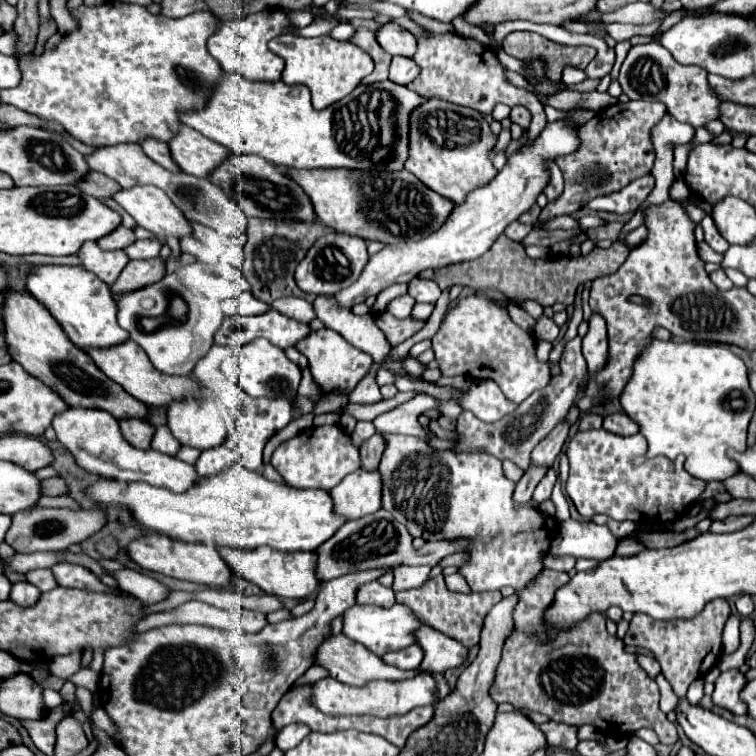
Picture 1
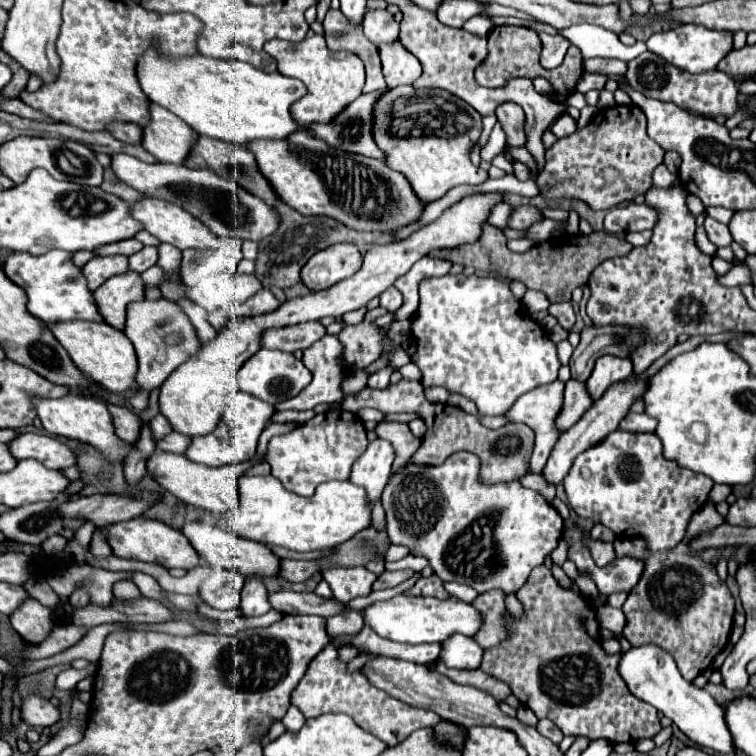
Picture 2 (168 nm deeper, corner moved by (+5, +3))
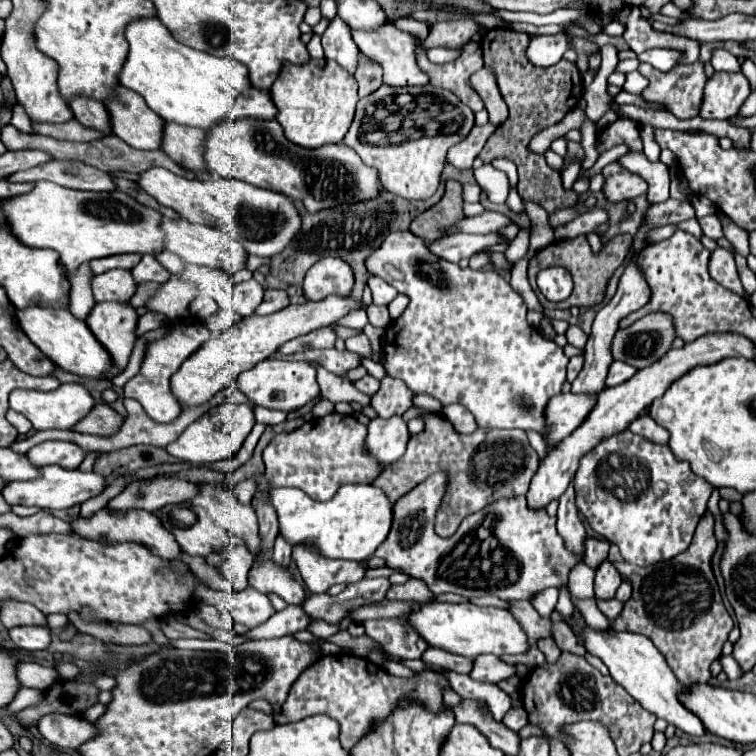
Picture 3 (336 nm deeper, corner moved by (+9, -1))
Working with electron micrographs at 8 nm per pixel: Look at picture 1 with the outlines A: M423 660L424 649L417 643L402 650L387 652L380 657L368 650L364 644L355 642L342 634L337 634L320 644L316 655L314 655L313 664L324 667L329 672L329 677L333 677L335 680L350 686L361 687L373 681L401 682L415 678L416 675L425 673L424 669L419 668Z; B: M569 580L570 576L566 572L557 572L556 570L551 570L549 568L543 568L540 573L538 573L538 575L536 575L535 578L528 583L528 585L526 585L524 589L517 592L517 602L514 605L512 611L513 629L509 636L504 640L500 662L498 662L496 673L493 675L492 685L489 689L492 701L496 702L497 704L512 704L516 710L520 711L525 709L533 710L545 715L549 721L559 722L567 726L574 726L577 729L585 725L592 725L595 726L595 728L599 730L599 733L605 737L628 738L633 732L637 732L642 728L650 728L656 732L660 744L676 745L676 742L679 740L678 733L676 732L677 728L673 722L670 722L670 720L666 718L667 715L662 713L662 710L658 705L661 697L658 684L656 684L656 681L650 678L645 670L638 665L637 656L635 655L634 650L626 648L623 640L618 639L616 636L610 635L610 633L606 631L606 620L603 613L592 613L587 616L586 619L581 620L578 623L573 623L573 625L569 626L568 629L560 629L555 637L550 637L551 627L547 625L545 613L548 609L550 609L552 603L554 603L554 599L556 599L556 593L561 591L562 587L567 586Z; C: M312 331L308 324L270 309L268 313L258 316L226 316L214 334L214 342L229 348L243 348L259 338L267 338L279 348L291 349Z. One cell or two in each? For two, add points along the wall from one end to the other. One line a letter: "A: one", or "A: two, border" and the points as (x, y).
A: two, border (380, 657), (386, 662), (403, 669), (418, 668)
B: one
C: one

